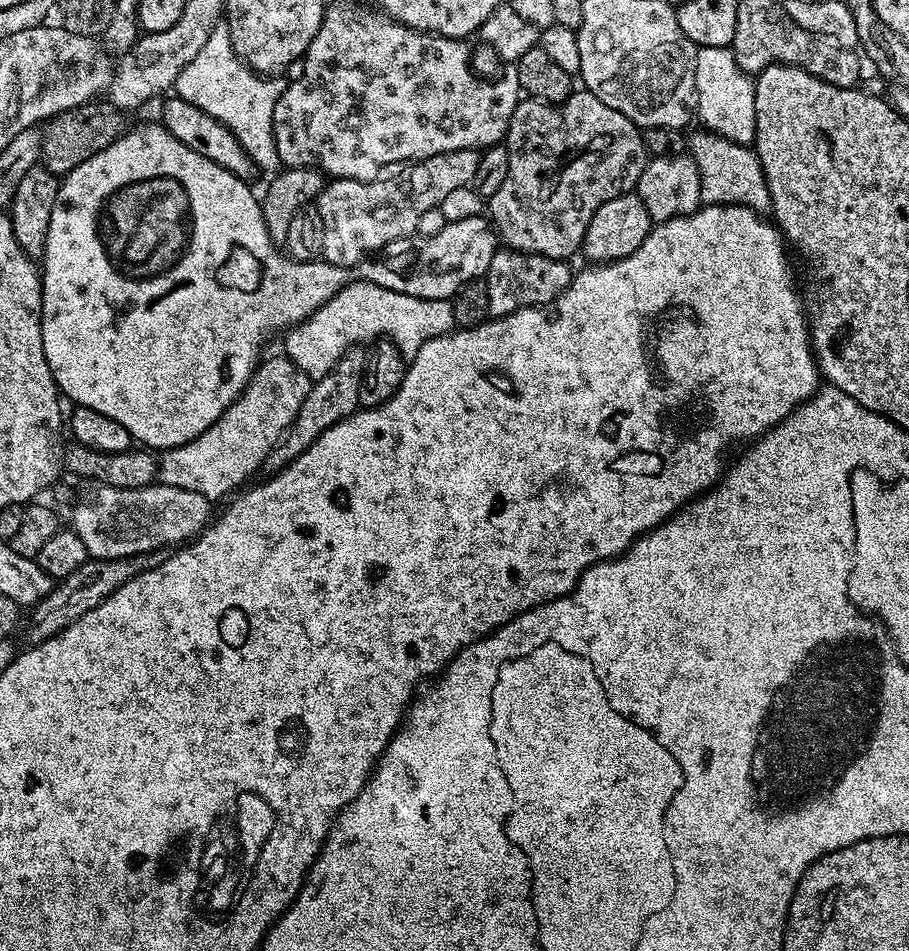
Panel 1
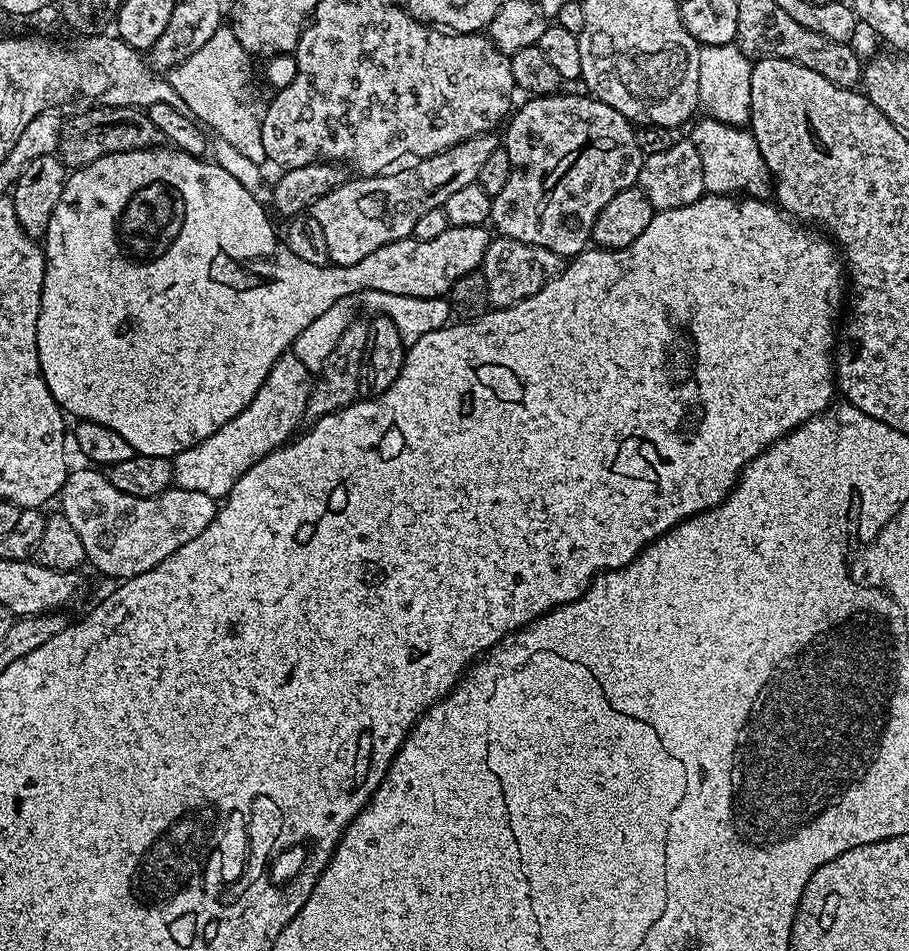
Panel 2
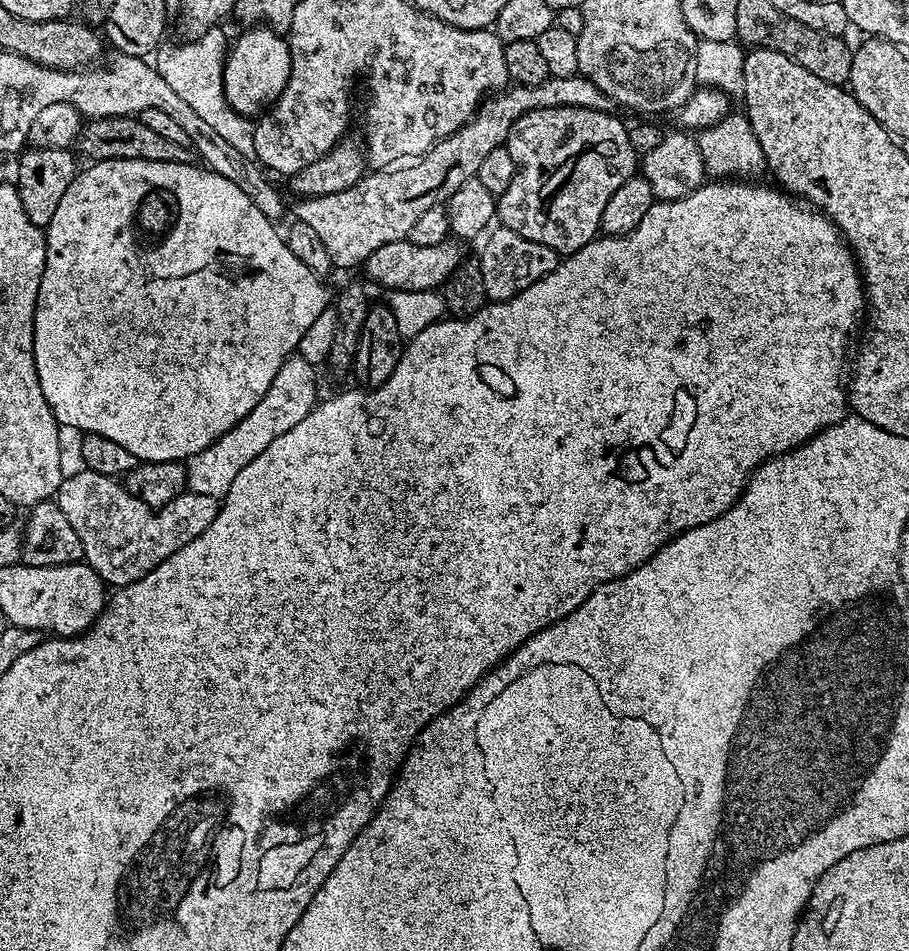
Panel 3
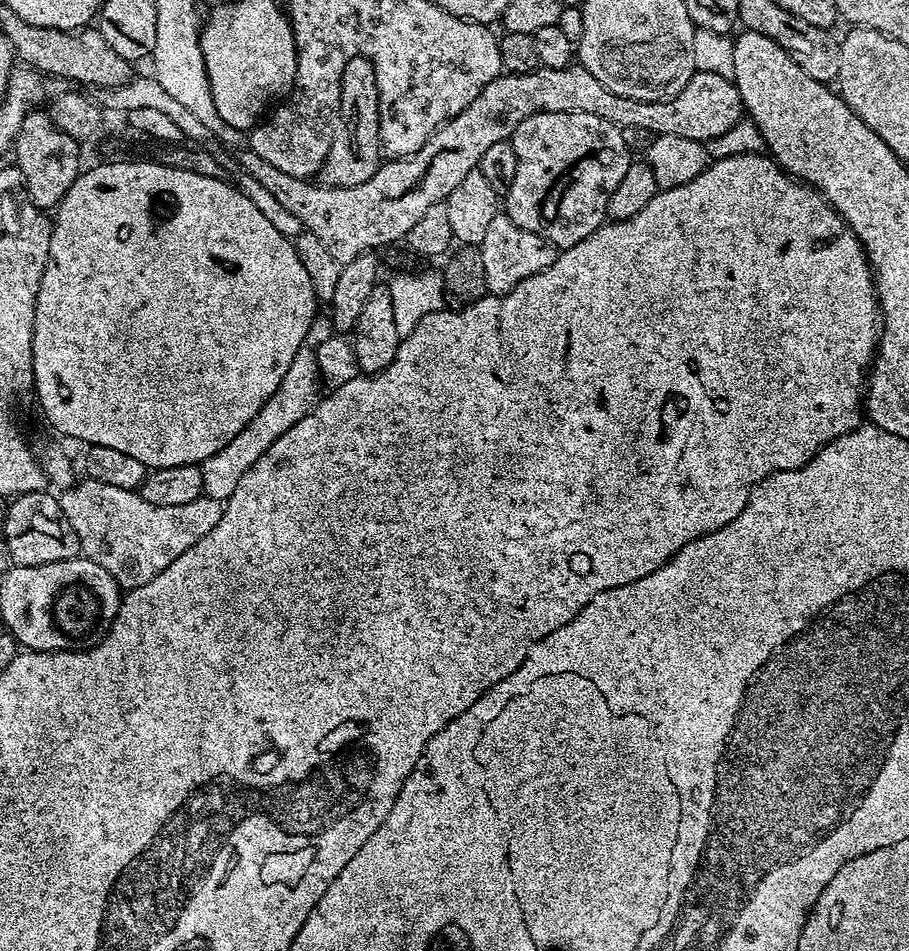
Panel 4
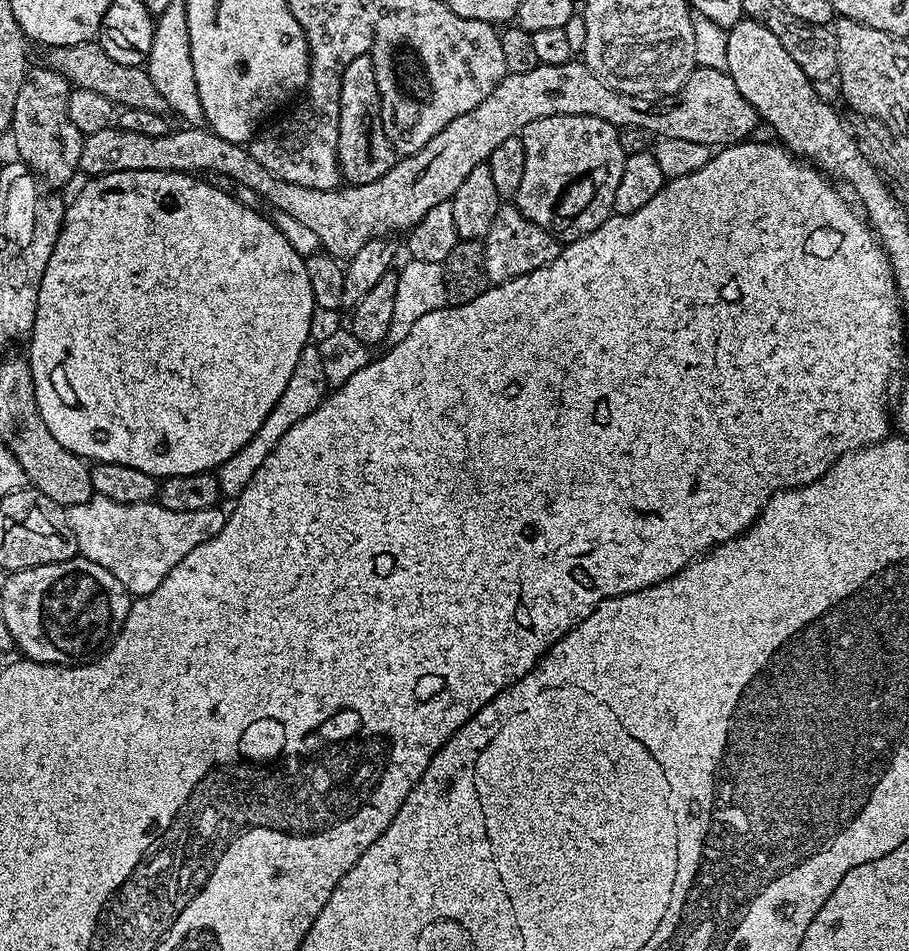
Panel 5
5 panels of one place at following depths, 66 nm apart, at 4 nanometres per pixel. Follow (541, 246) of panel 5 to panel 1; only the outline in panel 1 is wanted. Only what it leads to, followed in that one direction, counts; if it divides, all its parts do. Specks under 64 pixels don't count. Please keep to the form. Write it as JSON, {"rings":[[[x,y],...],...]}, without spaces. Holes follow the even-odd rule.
{"rings":[[[498,250],[486,273],[491,315],[509,316],[511,312],[516,312],[520,308],[548,306],[561,299],[574,275],[574,268],[570,265],[571,263],[563,260],[532,256],[528,252]]]}

